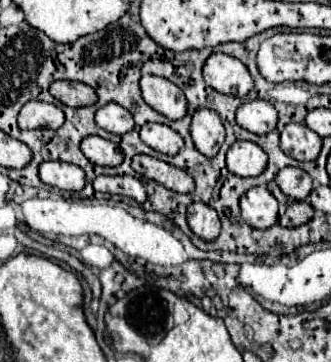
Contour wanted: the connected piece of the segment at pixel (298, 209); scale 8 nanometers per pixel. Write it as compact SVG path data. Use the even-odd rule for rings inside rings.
M294 201L292 205L288 205L286 215L290 217L292 225L296 227L296 225L308 223L314 217L314 209L312 209L312 205L308 205L308 201Z

